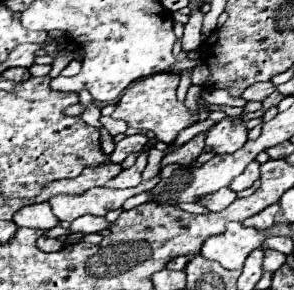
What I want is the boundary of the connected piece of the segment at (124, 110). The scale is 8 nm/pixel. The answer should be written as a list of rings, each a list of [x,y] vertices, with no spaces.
[[[157,73],[157,75],[149,75],[141,81],[135,81],[131,87],[125,89],[125,93],[119,99],[111,117],[127,121],[127,125],[135,127],[135,129],[149,129],[157,135],[159,141],[169,145],[171,141],[175,141],[175,137],[181,129],[199,121],[197,115],[193,115],[183,103],[177,101],[177,97],[175,97],[177,85],[179,85],[179,75],[171,75],[171,73]]]

